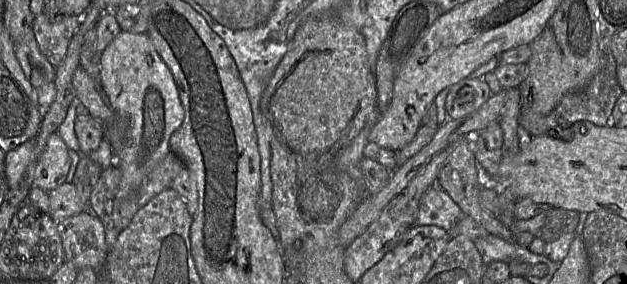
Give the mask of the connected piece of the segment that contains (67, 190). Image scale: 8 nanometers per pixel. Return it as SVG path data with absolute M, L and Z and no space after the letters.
M65 182L48 192L50 199L49 215L59 222L67 217L79 214L88 209L88 202L83 200L75 185Z

